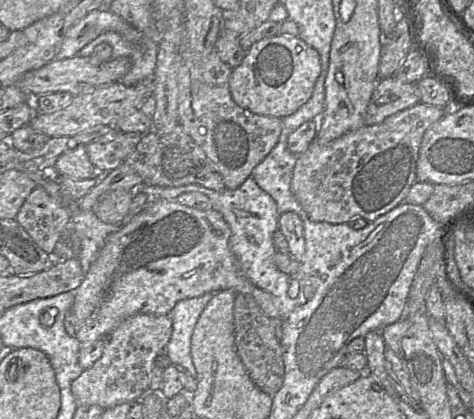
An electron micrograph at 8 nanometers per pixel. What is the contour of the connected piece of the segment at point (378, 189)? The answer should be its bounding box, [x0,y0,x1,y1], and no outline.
[293,102,453,224]

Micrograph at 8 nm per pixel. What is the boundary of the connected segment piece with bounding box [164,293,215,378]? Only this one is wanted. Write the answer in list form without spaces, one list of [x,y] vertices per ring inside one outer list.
[[[214,294],[180,300],[169,313],[172,333],[164,352],[170,359],[170,365],[182,366],[193,378],[196,371],[191,359],[191,337],[200,314]]]

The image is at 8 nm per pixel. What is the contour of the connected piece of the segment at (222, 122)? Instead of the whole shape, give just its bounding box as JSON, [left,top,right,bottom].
[177,50,282,190]

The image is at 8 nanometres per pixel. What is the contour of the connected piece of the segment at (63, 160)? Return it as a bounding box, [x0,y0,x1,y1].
[53,145,97,180]

